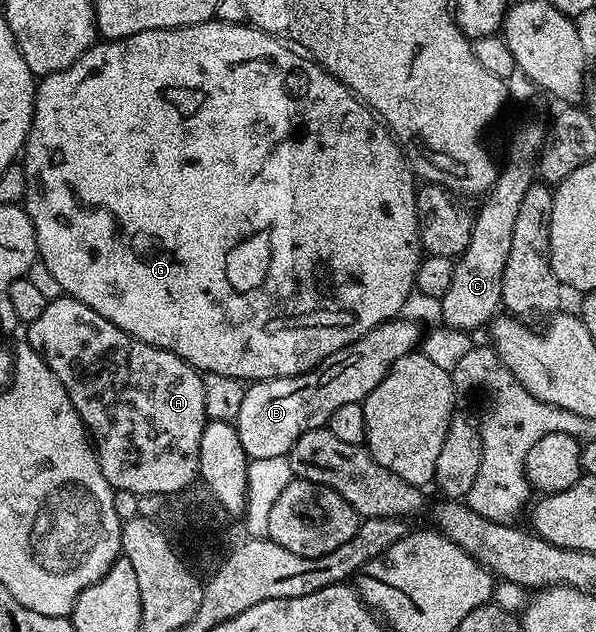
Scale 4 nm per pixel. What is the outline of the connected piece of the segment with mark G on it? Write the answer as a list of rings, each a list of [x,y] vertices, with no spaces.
[[[212,21],[198,23],[188,27],[166,27],[165,29],[149,29],[145,33],[133,33],[124,39],[108,39],[96,42],[83,56],[69,69],[61,69],[52,75],[42,76],[35,88],[35,108],[33,121],[27,134],[27,142],[23,145],[21,162],[27,178],[27,198],[25,206],[29,217],[33,221],[33,229],[37,237],[38,258],[47,266],[49,273],[53,273],[61,284],[63,295],[72,299],[80,299],[89,309],[101,313],[106,321],[113,321],[117,329],[133,339],[140,339],[154,347],[165,349],[177,357],[181,357],[188,365],[200,373],[217,373],[224,377],[240,381],[258,381],[260,379],[284,379],[290,375],[304,375],[323,363],[333,353],[353,345],[365,333],[377,329],[381,324],[388,323],[396,318],[399,311],[407,303],[407,298],[415,291],[415,278],[419,268],[419,260],[424,258],[425,252],[419,242],[419,218],[417,217],[417,176],[411,169],[398,139],[387,130],[378,115],[351,91],[337,77],[333,77],[320,67],[314,59],[298,50],[292,49],[284,40],[266,35],[258,27],[247,23],[229,25]]]

